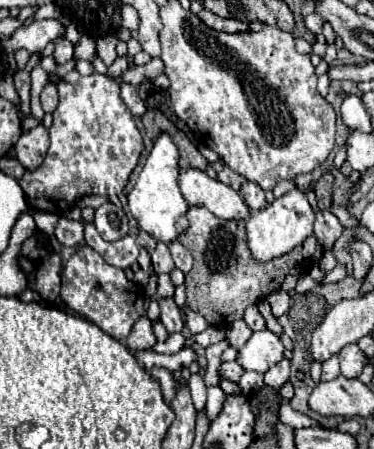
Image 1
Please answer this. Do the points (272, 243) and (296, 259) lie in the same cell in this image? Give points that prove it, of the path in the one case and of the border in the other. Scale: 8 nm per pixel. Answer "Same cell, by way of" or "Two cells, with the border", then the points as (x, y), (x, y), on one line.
Two cells, with the border (247, 233), (248, 247), (252, 255), (257, 260), (260, 260), (260, 263), (287, 255), (287, 252), (291, 252), (293, 248), (299, 247), (311, 236)

